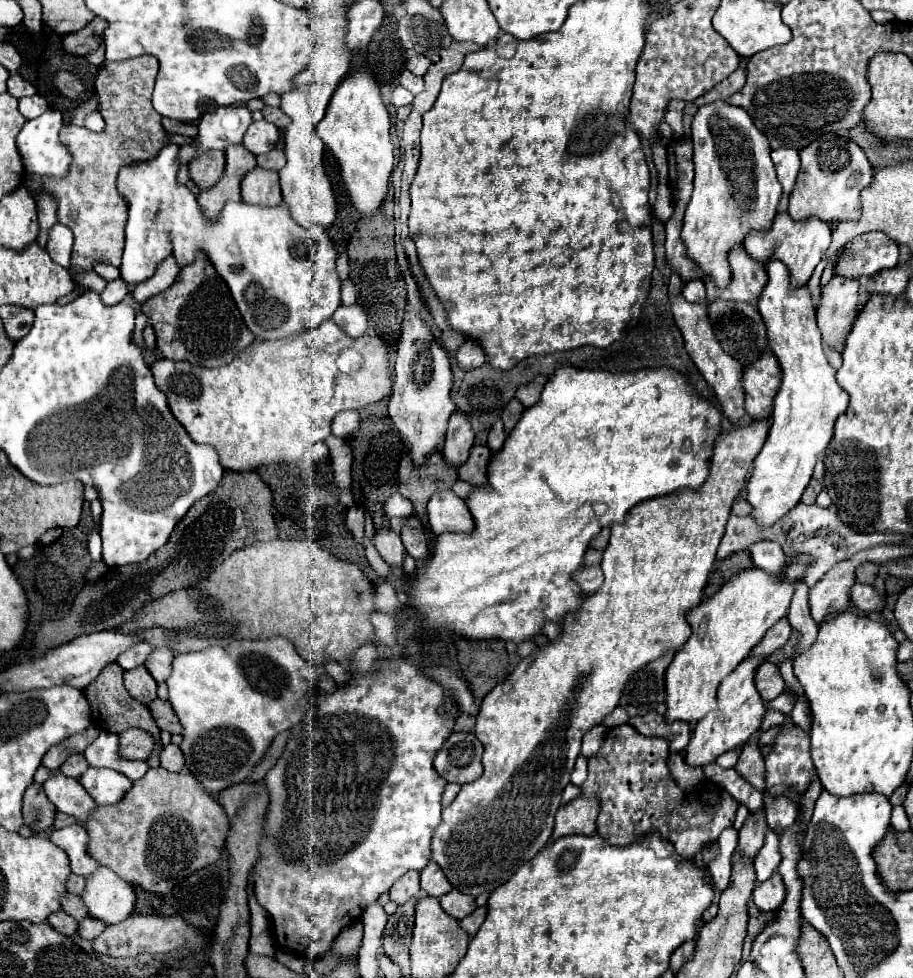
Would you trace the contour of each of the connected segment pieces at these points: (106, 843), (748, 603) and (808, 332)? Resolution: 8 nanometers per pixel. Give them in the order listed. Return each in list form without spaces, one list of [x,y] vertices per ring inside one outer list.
[[[156,767],[156,769],[148,769],[142,779],[134,781],[134,785],[130,787],[130,791],[128,791],[118,803],[114,803],[114,805],[104,805],[104,807],[96,807],[96,811],[92,811],[92,813],[88,815],[88,821],[86,821],[84,827],[86,827],[88,837],[90,837],[90,841],[88,841],[88,853],[90,853],[100,865],[112,869],[114,873],[118,873],[124,881],[128,881],[128,883],[132,883],[132,885],[140,885],[140,887],[146,889],[146,891],[154,891],[154,893],[166,895],[180,879],[184,879],[184,877],[188,877],[190,873],[194,873],[194,871],[198,871],[198,869],[202,869],[202,867],[208,867],[208,865],[212,865],[212,863],[218,861],[220,851],[222,851],[224,841],[226,841],[226,833],[228,833],[228,817],[226,817],[224,809],[220,807],[220,803],[218,803],[212,795],[204,793],[204,789],[200,789],[198,781],[196,781],[190,773],[182,773],[182,771],[180,771],[180,773],[168,773],[166,769]]]
[[[800,553],[786,561],[784,575],[776,577],[758,567],[744,569],[730,577],[720,591],[692,607],[686,617],[692,627],[690,639],[676,651],[674,661],[666,669],[666,721],[682,719],[686,723],[700,721],[708,711],[716,709],[716,689],[720,681],[734,671],[734,667],[748,657],[754,645],[776,625],[790,607],[794,585],[804,579],[808,569],[808,555]]]
[[[776,259],[766,263],[766,273],[768,283],[760,293],[758,311],[766,323],[768,345],[780,363],[782,383],[774,399],[768,439],[754,459],[752,477],[746,489],[748,503],[754,507],[752,517],[762,525],[772,525],[800,503],[804,489],[812,479],[816,455],[828,447],[834,421],[848,407],[848,393],[836,383],[836,369],[826,359],[808,285],[792,287],[786,265]]]

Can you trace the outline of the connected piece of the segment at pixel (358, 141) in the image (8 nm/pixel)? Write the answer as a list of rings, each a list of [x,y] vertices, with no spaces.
[[[360,67],[340,81],[318,125],[318,133],[340,163],[342,179],[354,207],[362,215],[374,215],[386,197],[394,165],[394,147],[390,143],[390,113],[384,107],[380,87],[368,67]]]

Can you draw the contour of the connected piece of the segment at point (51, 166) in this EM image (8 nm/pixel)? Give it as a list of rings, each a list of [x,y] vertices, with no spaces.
[[[50,109],[40,117],[24,123],[16,145],[20,149],[26,173],[58,177],[68,171],[70,153],[58,141],[60,127],[62,115],[56,109]]]

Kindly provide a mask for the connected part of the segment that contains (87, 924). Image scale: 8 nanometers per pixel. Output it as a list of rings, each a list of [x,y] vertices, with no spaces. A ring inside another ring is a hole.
[[[86,917],[86,919],[82,919],[82,921],[78,923],[78,935],[80,935],[82,939],[90,939],[90,941],[92,941],[96,935],[100,935],[104,929],[106,929],[106,925],[104,925],[102,921],[92,919],[92,917]]]

